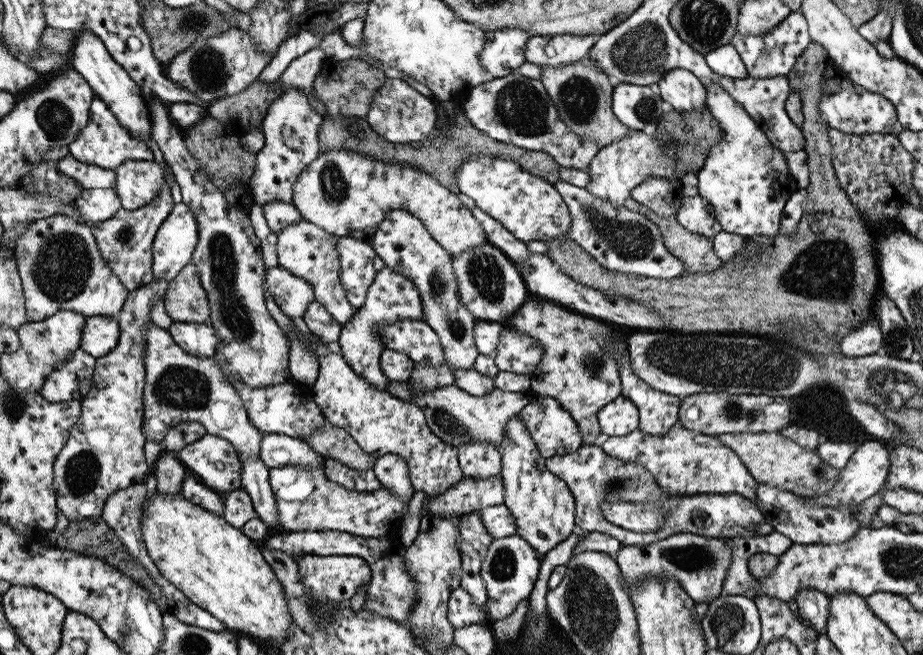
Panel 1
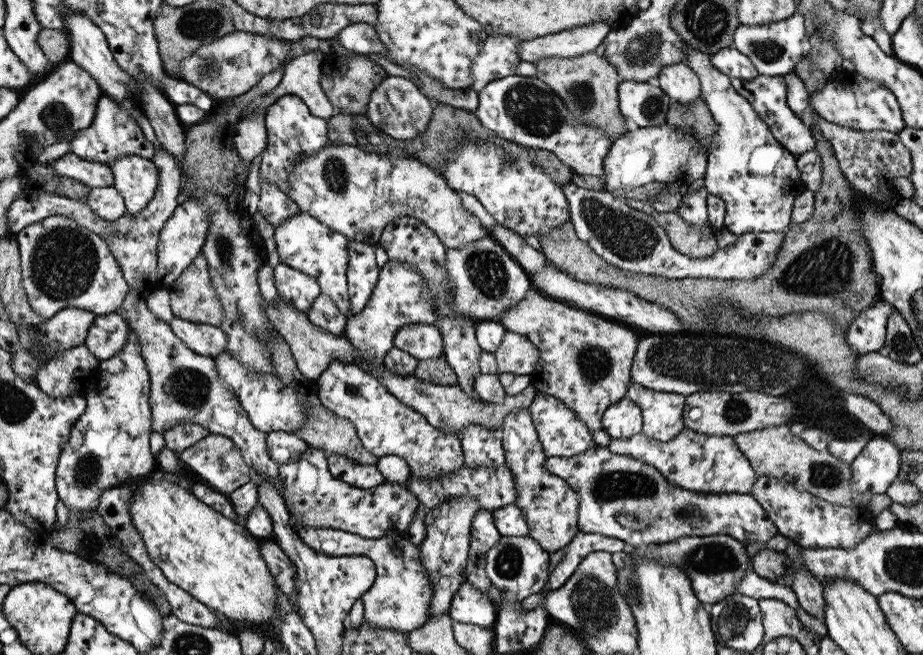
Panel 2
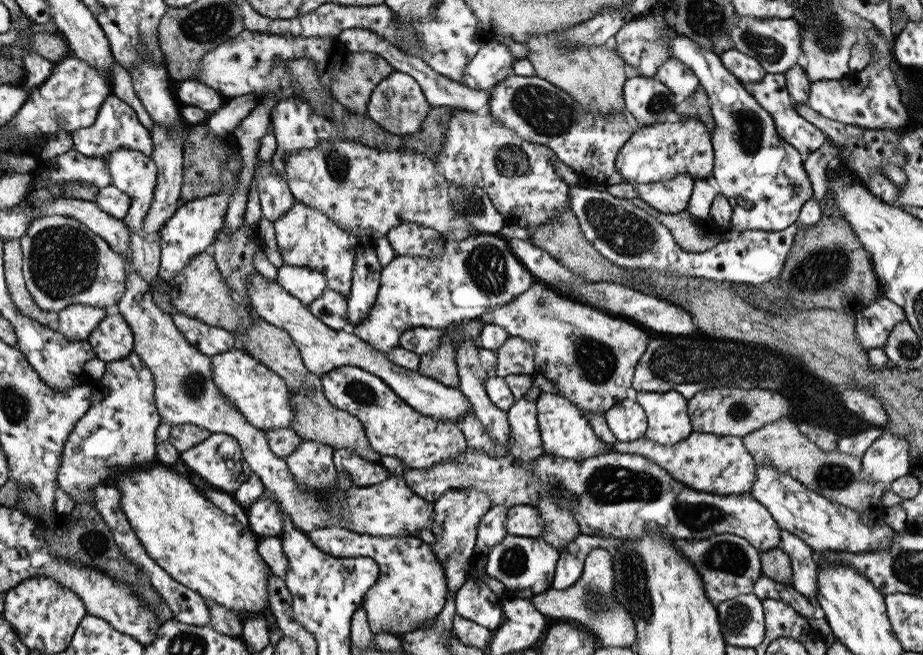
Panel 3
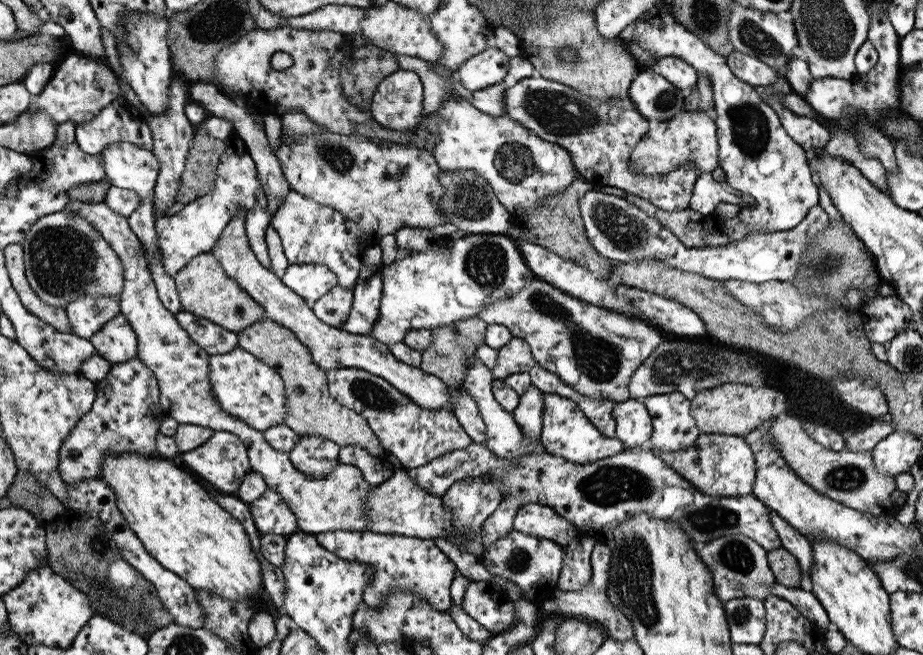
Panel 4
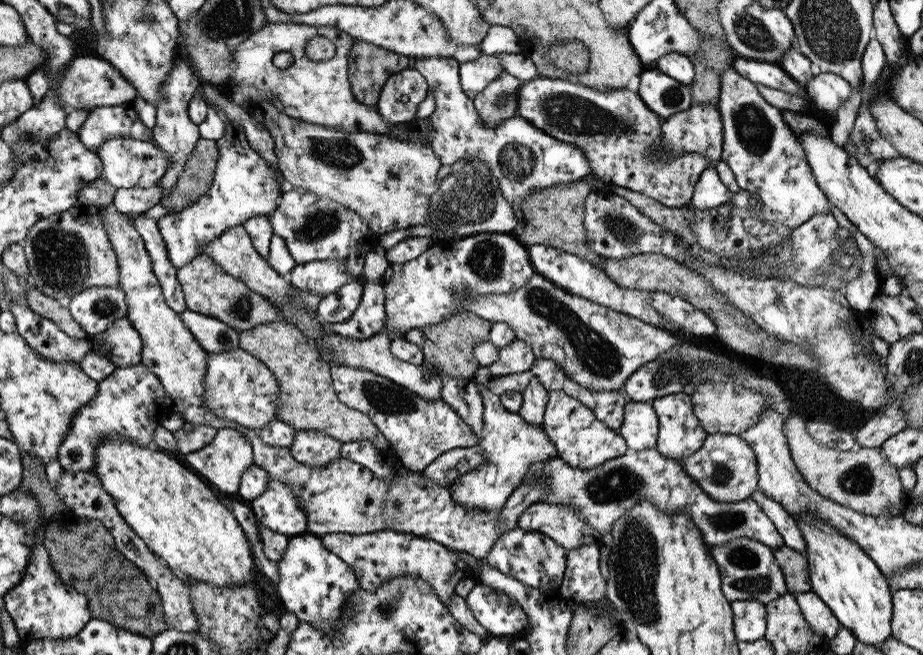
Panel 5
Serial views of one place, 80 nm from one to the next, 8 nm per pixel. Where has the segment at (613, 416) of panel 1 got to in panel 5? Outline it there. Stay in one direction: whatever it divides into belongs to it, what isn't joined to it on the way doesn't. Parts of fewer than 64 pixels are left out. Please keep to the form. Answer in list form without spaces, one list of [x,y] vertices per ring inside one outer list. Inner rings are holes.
[[[627,400],[623,406],[623,423],[619,428],[627,448],[638,452],[656,447],[658,429],[658,417],[650,402]]]

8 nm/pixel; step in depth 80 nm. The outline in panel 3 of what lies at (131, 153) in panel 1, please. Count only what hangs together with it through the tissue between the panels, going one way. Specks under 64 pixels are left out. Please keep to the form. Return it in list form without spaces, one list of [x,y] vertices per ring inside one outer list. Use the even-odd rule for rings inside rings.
[[[116,96],[108,97],[97,113],[97,120],[92,126],[72,131],[73,148],[80,154],[105,159],[119,148],[142,151],[142,154],[153,153],[153,137],[146,127],[138,121],[136,112],[126,102]]]

